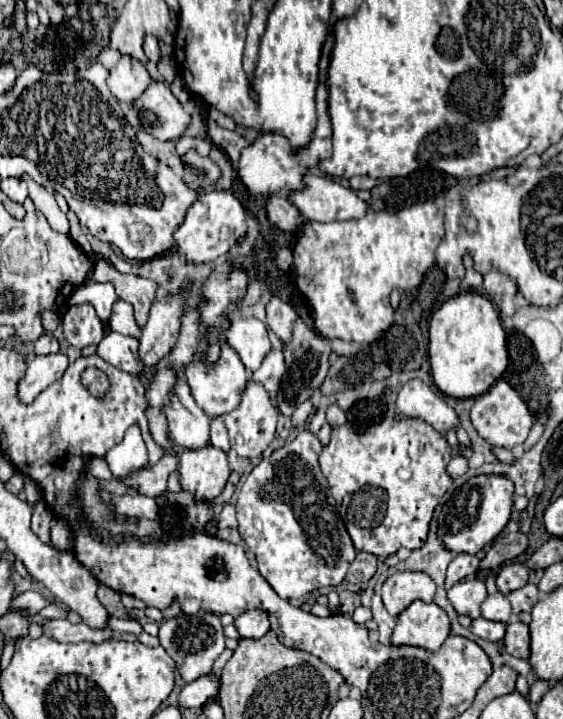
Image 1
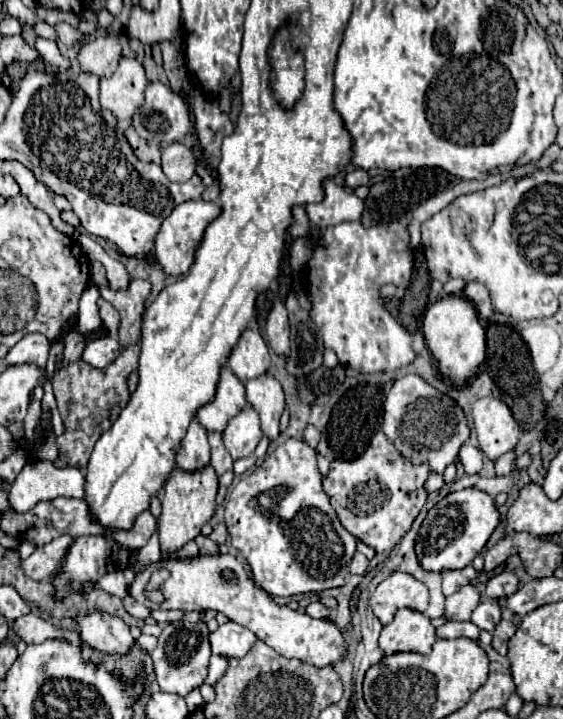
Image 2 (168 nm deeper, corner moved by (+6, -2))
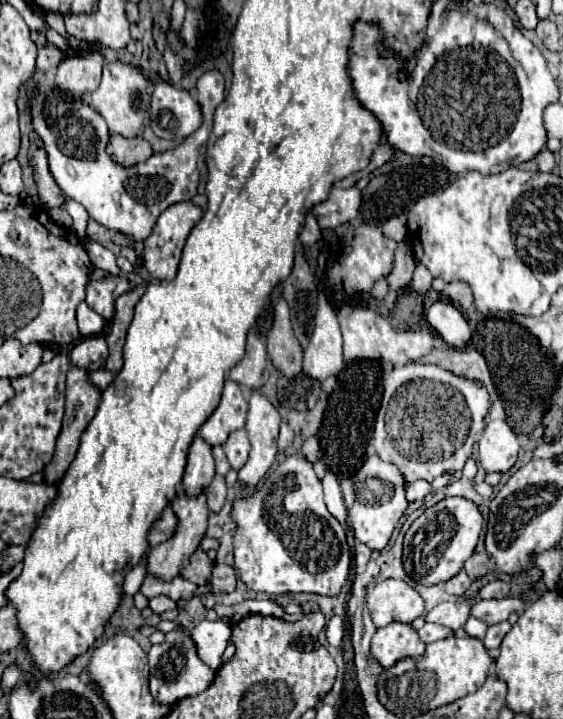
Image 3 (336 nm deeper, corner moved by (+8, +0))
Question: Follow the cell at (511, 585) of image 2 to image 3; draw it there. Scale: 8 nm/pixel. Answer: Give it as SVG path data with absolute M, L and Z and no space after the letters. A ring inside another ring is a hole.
M493 580L479 590L479 598L505 598L509 596L509 584L503 580Z

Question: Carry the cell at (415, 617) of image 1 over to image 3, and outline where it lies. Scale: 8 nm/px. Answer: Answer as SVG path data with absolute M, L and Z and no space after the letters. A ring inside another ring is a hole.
M391 622L379 628L371 640L371 656L387 670L403 658L417 658L425 652L425 644L409 624Z

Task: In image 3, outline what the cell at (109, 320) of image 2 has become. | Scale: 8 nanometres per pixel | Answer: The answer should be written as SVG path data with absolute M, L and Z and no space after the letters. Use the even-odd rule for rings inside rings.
M105 274L99 280L89 280L85 286L87 298L85 302L89 304L89 308L93 308L97 314L101 314L105 320L113 318L115 312L115 304L113 300L119 294L129 292L131 282L125 276L113 276L113 274Z

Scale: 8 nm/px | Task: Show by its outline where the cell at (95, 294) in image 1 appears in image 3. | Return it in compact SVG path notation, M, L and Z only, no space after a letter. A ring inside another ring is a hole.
M81 302L77 306L77 322L79 322L79 332L81 336L93 336L93 334L99 334L105 326L105 320L87 306L87 302Z

